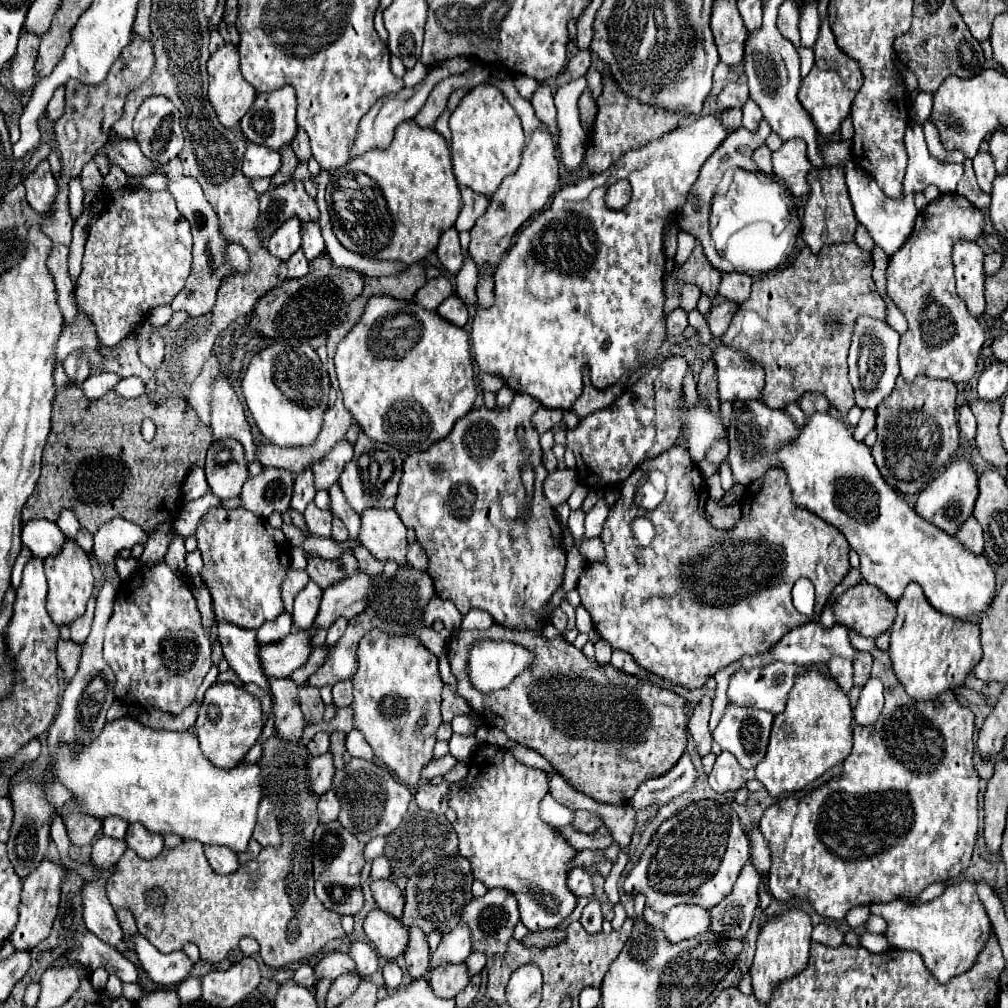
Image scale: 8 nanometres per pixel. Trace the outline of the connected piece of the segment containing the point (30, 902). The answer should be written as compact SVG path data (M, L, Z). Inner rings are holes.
M43 860L39 864L39 868L25 878L23 892L21 892L21 904L19 904L19 920L7 940L13 944L15 950L19 950L19 952L31 950L49 936L51 924L53 924L57 908L59 908L59 894L61 894L63 878L65 878L65 870L59 864L49 862L49 860Z

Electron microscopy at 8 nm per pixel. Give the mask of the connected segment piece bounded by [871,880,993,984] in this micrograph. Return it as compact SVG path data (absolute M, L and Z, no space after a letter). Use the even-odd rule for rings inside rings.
M969 880L947 886L941 896L921 906L907 906L905 900L871 904L871 914L887 920L885 938L889 940L891 948L919 952L927 968L943 984L953 976L967 972L977 962L977 956L983 952L993 930L987 910L977 896L977 888Z

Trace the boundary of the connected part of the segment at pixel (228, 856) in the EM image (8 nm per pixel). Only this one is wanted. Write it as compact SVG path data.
M205 846L205 856L217 874L233 874L241 866L237 860L237 854L233 858L233 850L229 850L229 848Z

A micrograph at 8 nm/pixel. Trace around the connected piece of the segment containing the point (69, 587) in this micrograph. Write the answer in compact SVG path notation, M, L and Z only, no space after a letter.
M67 540L63 550L55 558L45 560L45 576L49 582L49 594L47 594L47 610L51 620L57 626L67 626L79 616L85 614L85 604L93 596L93 570L91 570L91 558L83 548L75 544L75 540Z

